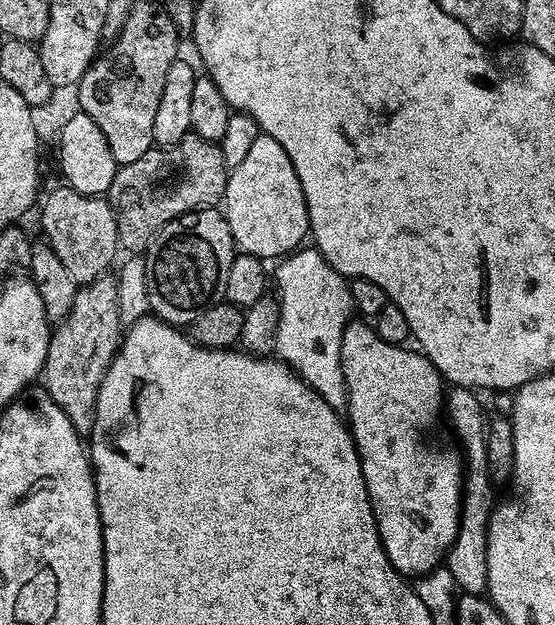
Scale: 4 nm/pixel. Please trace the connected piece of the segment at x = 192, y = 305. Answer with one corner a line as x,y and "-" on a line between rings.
220,208
192,209
191,212
163,226
153,236
143,256
146,261
147,299
152,316
159,317
174,327
185,327
200,313
207,311
207,307
222,300
227,283
227,271
231,268
235,256
231,227

